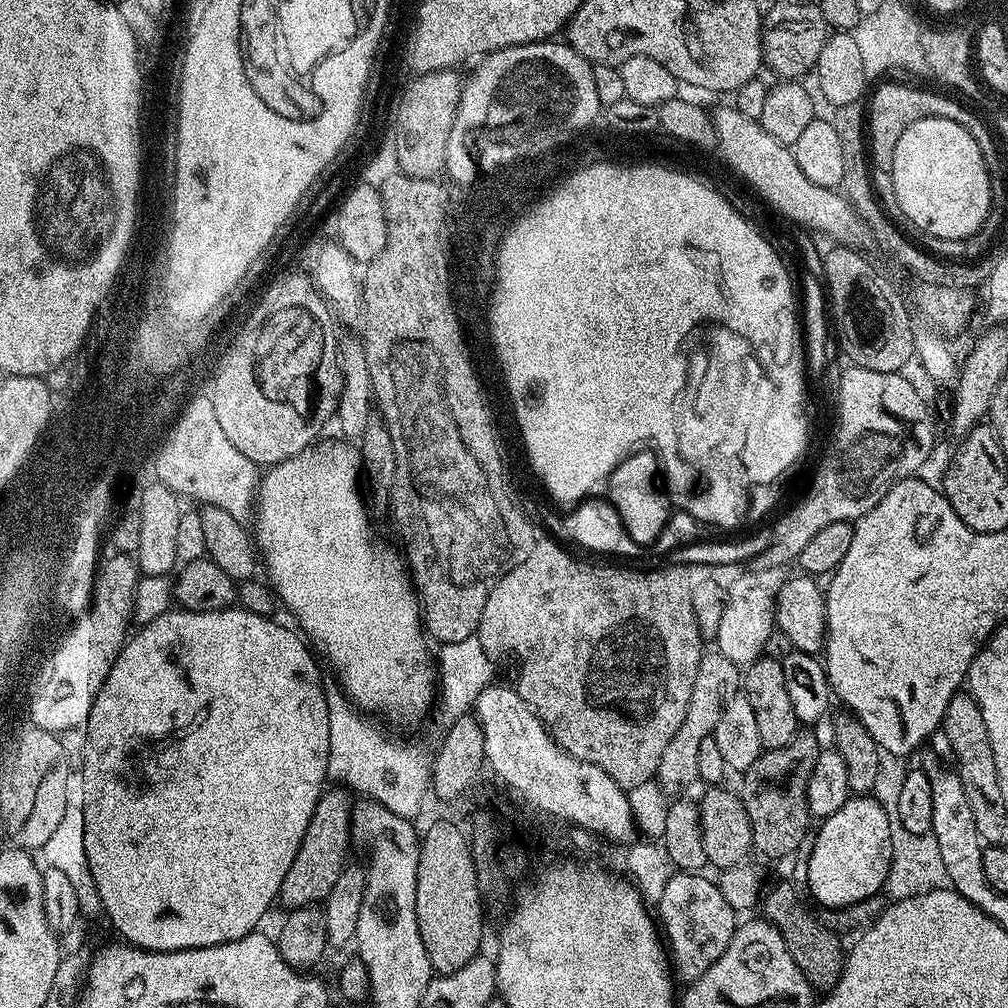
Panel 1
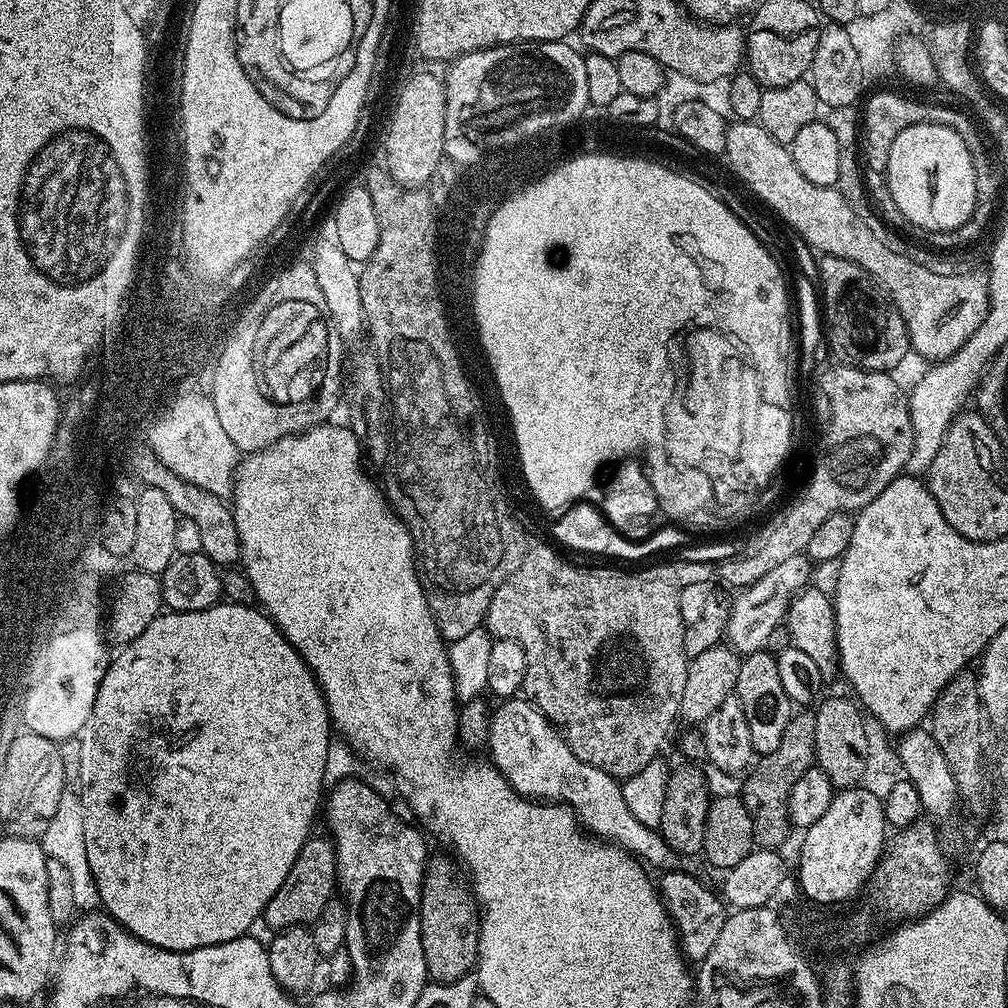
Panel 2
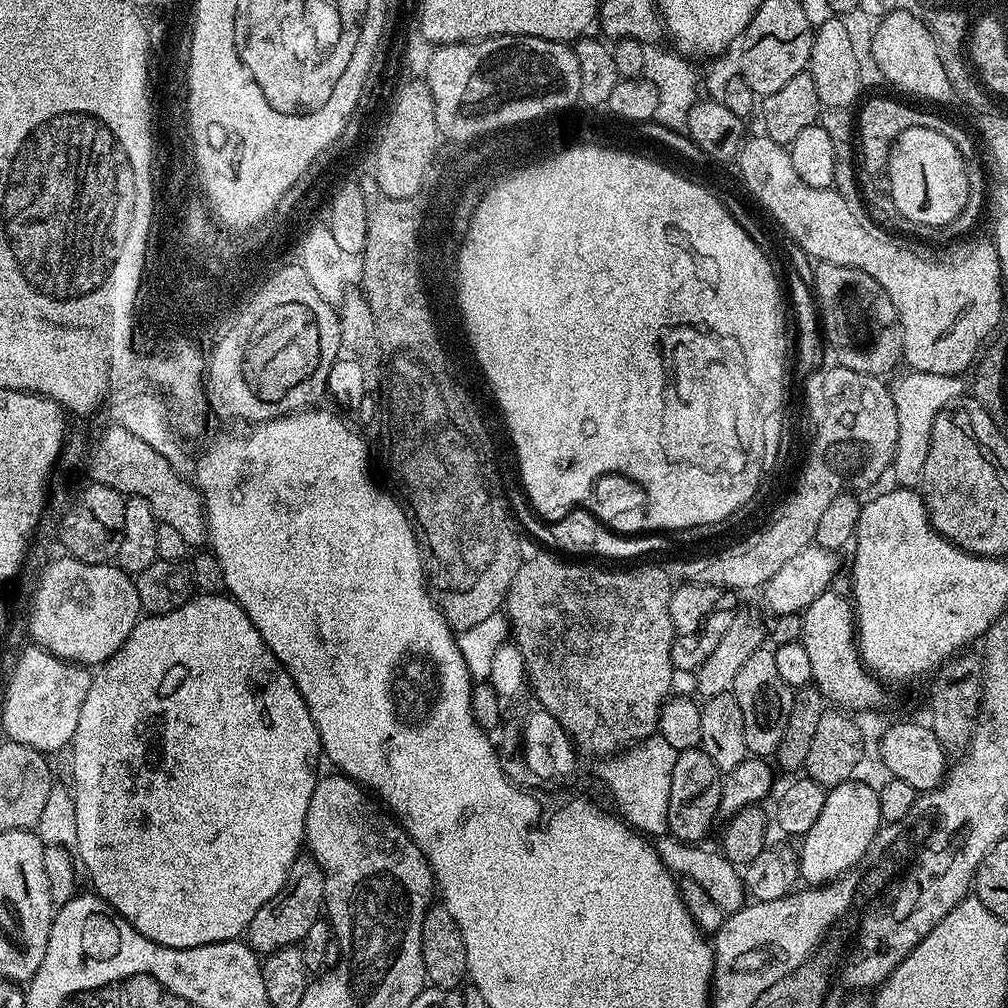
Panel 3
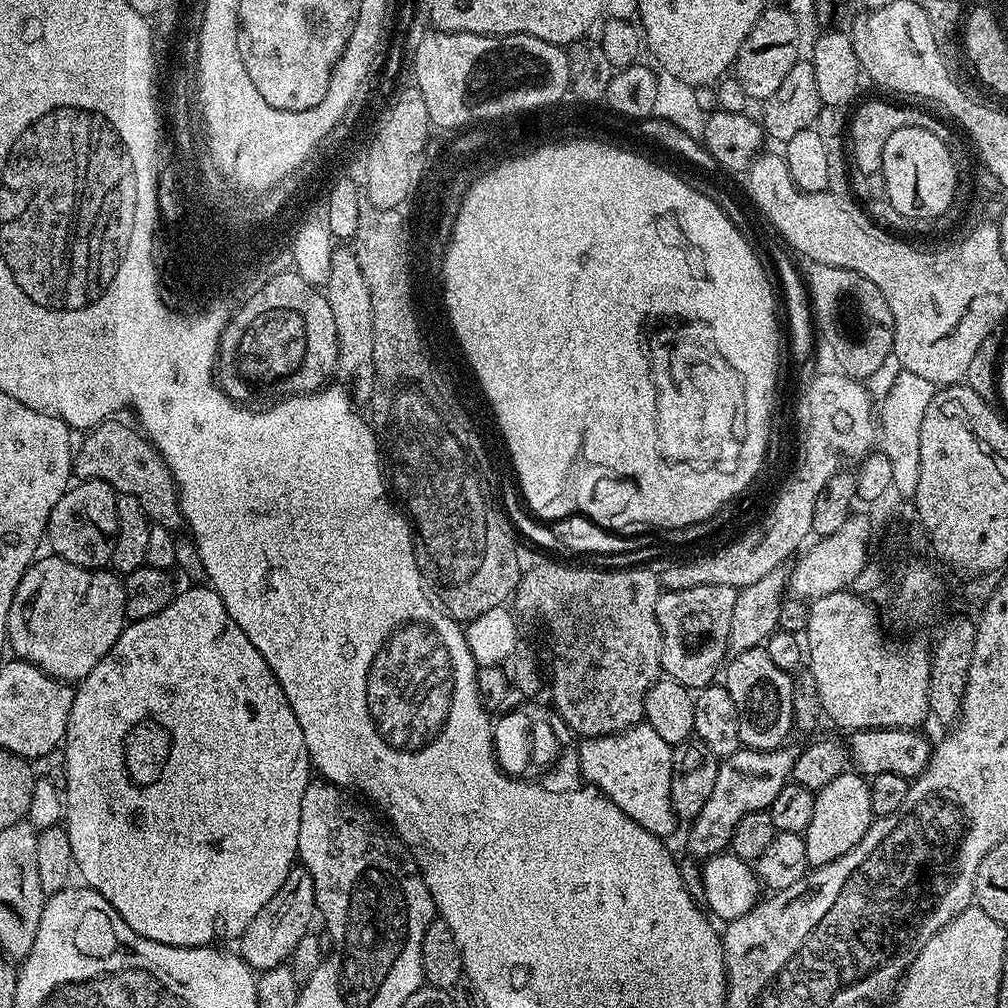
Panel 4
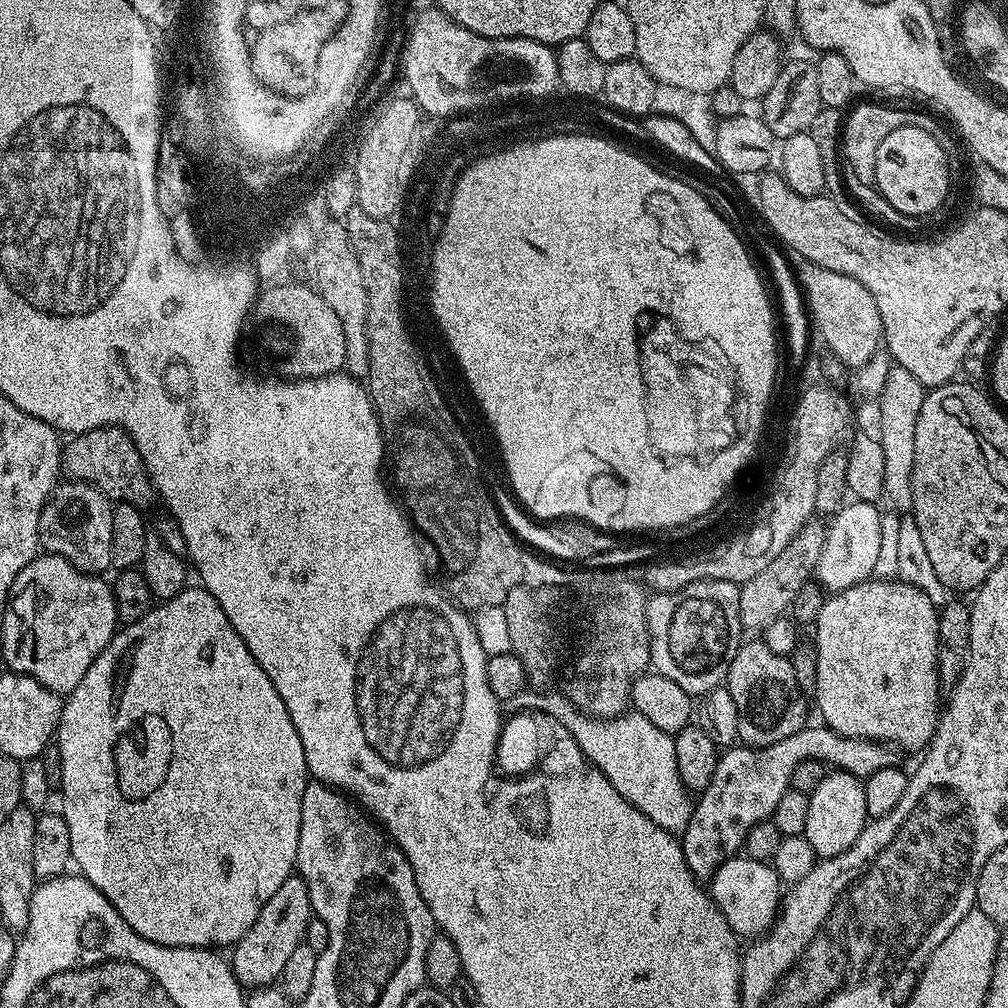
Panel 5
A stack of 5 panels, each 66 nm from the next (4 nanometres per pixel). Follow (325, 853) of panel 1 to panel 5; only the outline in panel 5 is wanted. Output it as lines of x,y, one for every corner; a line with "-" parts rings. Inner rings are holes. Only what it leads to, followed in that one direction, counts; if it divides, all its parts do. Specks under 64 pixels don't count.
299,874
288,876
271,896
270,902
258,910
254,926
250,926
250,930
246,930
246,934
242,934
240,941
231,949
230,963
237,982
248,990
275,985
281,979
294,948
305,943
307,924
313,918
308,884

